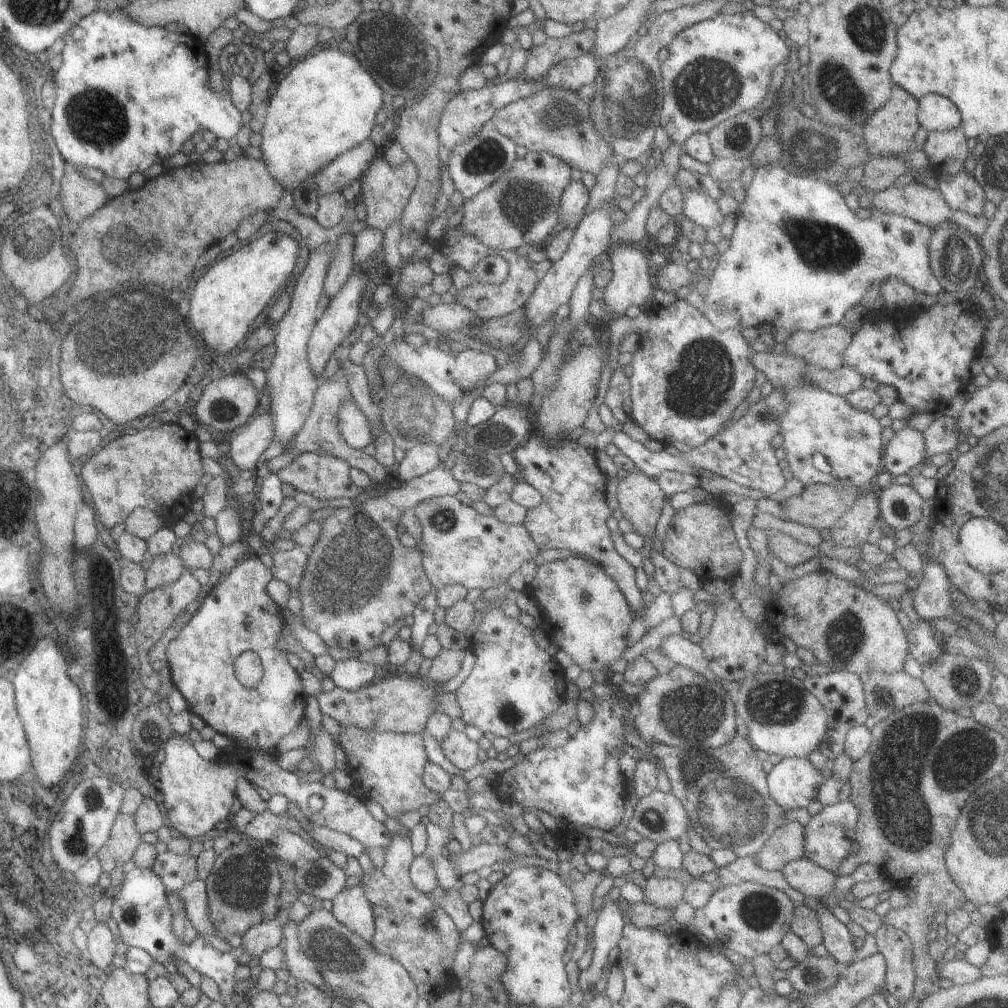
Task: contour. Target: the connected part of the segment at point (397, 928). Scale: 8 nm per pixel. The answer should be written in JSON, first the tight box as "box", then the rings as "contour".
{"box":[359,833,461,993],"contour":[[[406,833],[390,834],[384,856],[381,868],[375,867],[371,872],[362,873],[359,878],[373,914],[371,945],[375,952],[401,964],[415,985],[427,982],[434,993],[441,992],[453,981],[452,961],[461,942],[461,932],[457,932],[441,907],[437,908],[429,896],[411,884],[408,867],[414,855]]]}

